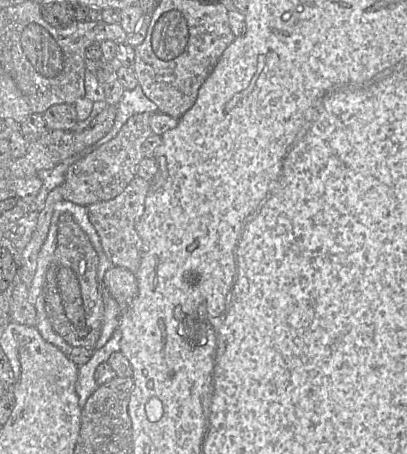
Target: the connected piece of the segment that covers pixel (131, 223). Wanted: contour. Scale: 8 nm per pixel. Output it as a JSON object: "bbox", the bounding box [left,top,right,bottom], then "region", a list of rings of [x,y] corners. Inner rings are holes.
{"bbox":[87,176,149,273],"region":[[[135,176],[129,184],[114,198],[91,204],[87,207],[89,220],[95,228],[103,251],[113,266],[124,267],[135,273],[141,260],[141,240],[136,224],[144,211],[144,201],[149,182]]]}

